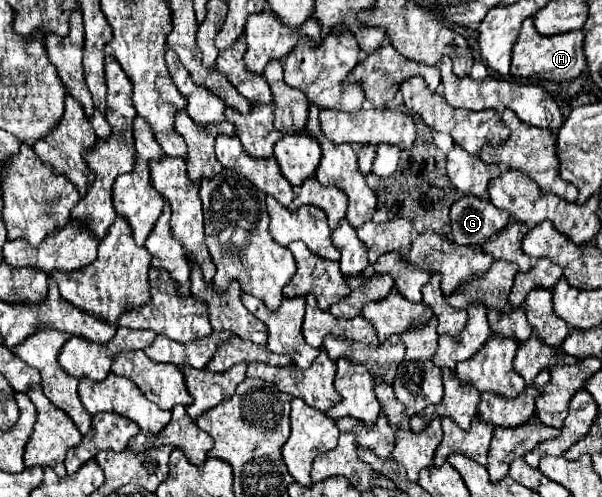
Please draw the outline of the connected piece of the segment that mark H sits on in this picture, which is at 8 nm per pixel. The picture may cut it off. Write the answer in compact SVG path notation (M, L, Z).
M530 18L522 22L520 36L512 48L512 68L510 74L514 78L534 78L544 76L554 82L568 82L582 74L586 68L586 56L582 54L582 30L574 30L570 34L558 34L554 38L542 38L534 26L530 26Z

